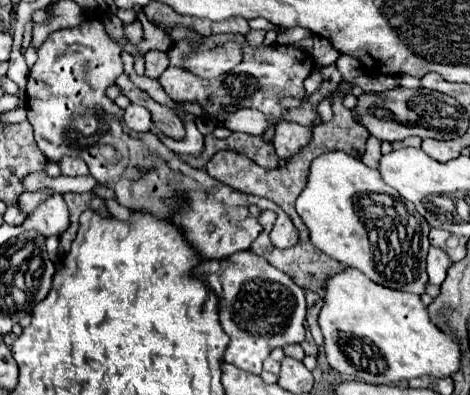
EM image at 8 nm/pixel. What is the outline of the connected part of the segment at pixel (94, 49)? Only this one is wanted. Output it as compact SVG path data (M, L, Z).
M87 16L77 28L51 32L41 44L37 50L39 58L27 82L27 120L31 122L35 142L47 160L59 162L63 156L83 158L91 176L101 186L111 188L121 206L175 224L201 258L227 258L237 250L247 250L263 232L257 222L261 210L273 210L277 214L275 226L269 232L271 242L277 244L277 248L295 246L299 232L275 202L233 192L227 184L219 184L219 180L207 176L205 170L181 162L181 158L163 142L159 142L159 150L155 150L123 130L125 110L105 96L105 90L123 74L119 54L121 48L105 34L101 20L93 16Z

